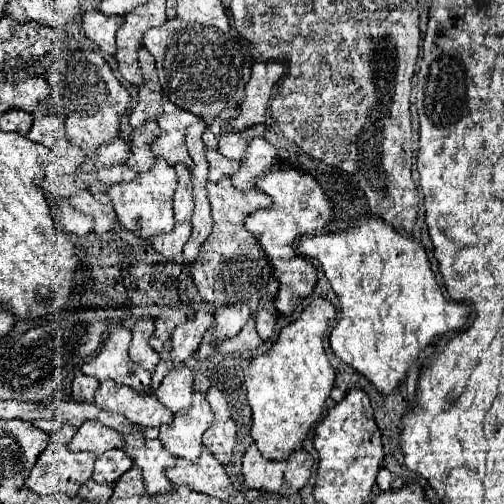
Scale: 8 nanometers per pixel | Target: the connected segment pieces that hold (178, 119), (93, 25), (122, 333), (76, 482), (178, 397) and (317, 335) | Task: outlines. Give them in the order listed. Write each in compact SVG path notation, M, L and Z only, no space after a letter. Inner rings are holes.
M164 100L164 114L158 118L158 126L162 130L160 138L152 144L152 152L164 158L170 166L182 162L192 168L192 158L186 150L186 126L200 122L198 116L178 108L170 100Z
M90 10L82 16L82 28L86 36L106 54L116 54L116 32L122 26L122 18L106 16L100 10Z
M112 328L102 350L82 366L82 374L98 382L114 380L116 384L130 386L136 394L146 394L150 390L150 372L130 360L130 338L132 334L126 328Z
M63 424L61 428L49 434L48 446L44 448L44 452L40 454L38 462L34 464L30 476L24 480L24 484L34 490L40 496L48 496L54 492L66 492L66 494L78 494L78 488L92 476L92 466L96 456L90 452L70 452L68 444L72 440L72 436L76 434L76 426Z
M174 368L164 382L160 384L160 388L156 390L156 398L168 408L172 410L172 414L184 414L186 410L190 410L190 402L192 402L192 370L190 368Z
M316 298L312 304L302 312L298 320L282 328L278 340L274 346L256 358L252 358L248 370L246 370L246 392L248 392L248 402L254 412L254 422L252 422L252 438L262 452L264 458L268 460L286 460L294 450L302 448L302 440L308 436L310 428L318 422L318 418L324 412L324 404L330 396L330 390L334 388L334 368L330 366L326 352L324 352L324 334L330 332L330 326L336 320L336 308L324 300Z

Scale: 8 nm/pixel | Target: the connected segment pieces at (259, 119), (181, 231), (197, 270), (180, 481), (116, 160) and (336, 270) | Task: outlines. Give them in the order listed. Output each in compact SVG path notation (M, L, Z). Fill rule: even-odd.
M280 62L254 64L252 78L246 84L246 100L240 106L240 116L230 122L228 132L242 132L250 126L264 124L268 100L282 74L284 74L284 66Z
M178 222L176 230L172 230L172 234L164 234L164 236L156 236L152 240L152 248L156 252L160 252L166 262L174 262L174 258L178 254L182 254L182 248L186 244L186 240L190 238L190 222Z
M222 178L216 184L208 184L208 198L212 204L212 218L214 230L208 240L202 244L198 260L190 266L194 284L204 298L204 302L218 306L234 306L234 304L248 304L252 314L258 310L258 302L262 298L262 288L268 284L272 276L272 266L258 244L258 240L246 230L244 218L252 214L252 210L270 208L270 196L260 190L240 192L232 186L230 178Z
M206 446L198 464L190 464L184 458L176 458L176 466L170 468L166 474L176 486L186 486L194 492L204 492L218 500L226 500L228 496L226 502L232 502L232 484L226 476L226 470Z
M114 140L112 144L102 146L102 150L98 150L98 160L102 162L102 166L114 166L114 164L124 164L128 154L130 146L124 140Z
M362 216L346 232L334 232L326 236L302 236L298 244L298 254L304 258L314 258L328 282L332 284L340 300L340 318L330 334L332 352L356 372L366 376L378 392L390 394L398 388L402 378L408 374L410 366L420 358L420 352L434 344L440 336L448 332L460 332L470 320L468 304L450 304L442 296L442 290L430 270L428 256L424 248L412 238L396 232L380 218Z

